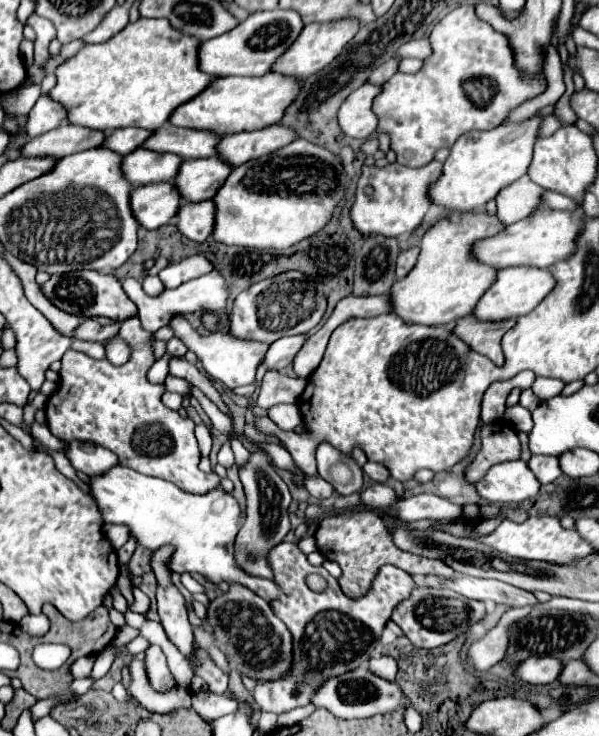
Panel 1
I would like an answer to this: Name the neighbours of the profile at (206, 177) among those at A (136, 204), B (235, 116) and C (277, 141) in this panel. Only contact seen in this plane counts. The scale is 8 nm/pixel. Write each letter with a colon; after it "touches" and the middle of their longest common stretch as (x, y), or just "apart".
A: touches (177, 190)
B: apart
C: touches (224, 160)

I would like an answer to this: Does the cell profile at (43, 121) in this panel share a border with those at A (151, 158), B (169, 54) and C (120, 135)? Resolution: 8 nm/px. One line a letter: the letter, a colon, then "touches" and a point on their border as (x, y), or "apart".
A: apart
B: touches (60, 104)
C: apart

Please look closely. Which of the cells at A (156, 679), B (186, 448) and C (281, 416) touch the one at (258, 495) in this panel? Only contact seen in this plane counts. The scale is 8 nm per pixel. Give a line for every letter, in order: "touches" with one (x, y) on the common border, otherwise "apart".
A: apart
B: apart
C: apart

